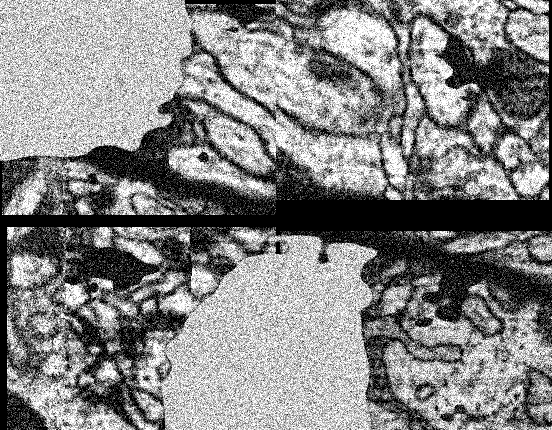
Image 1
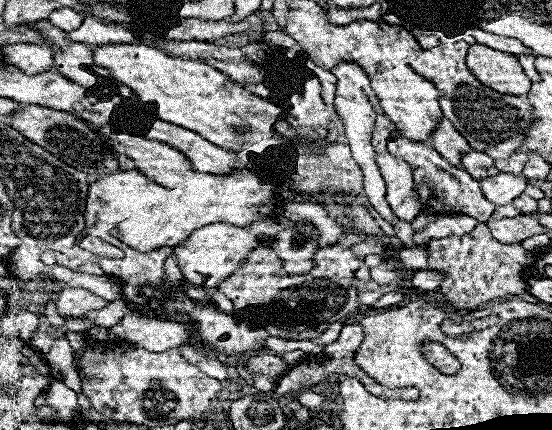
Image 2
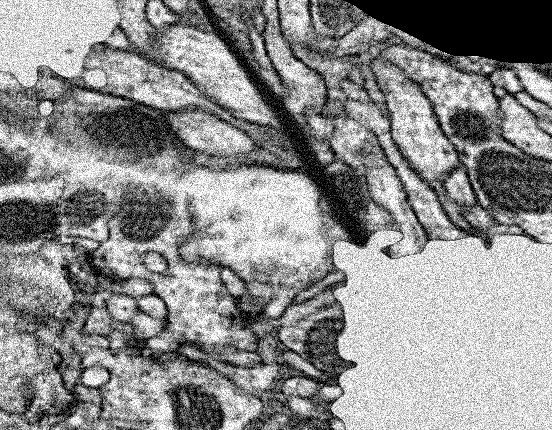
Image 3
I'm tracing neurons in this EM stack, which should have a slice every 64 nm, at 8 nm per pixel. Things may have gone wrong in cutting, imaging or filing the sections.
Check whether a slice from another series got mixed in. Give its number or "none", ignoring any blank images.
none

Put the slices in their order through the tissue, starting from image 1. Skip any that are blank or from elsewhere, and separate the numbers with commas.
1, 2, 3

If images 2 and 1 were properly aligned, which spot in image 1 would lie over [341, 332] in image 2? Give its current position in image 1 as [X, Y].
[384, 294]

